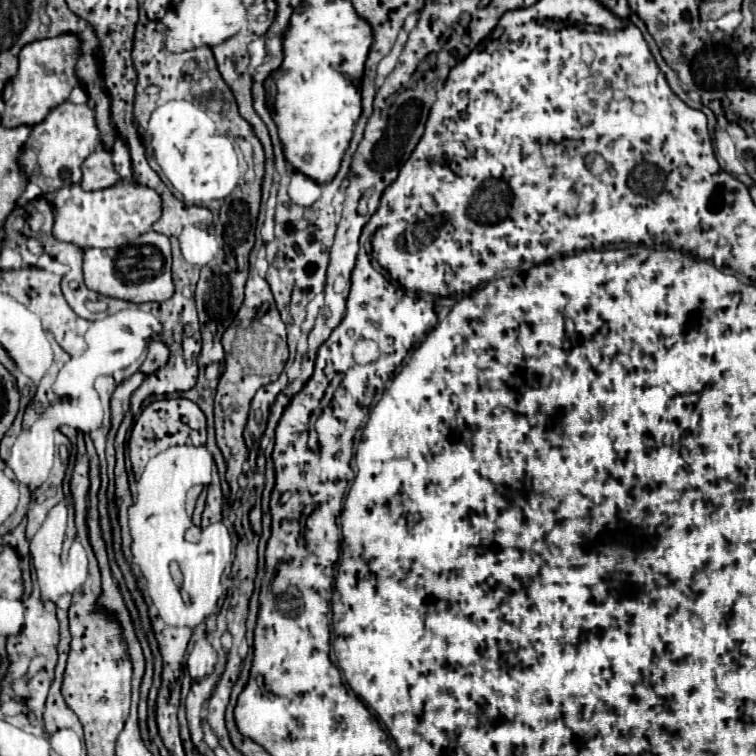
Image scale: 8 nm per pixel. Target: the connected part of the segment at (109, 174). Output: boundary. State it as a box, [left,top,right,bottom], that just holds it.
[81,144,119,190]

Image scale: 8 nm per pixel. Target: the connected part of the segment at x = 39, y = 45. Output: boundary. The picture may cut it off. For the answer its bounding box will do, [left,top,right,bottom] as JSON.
[1,34,81,128]

